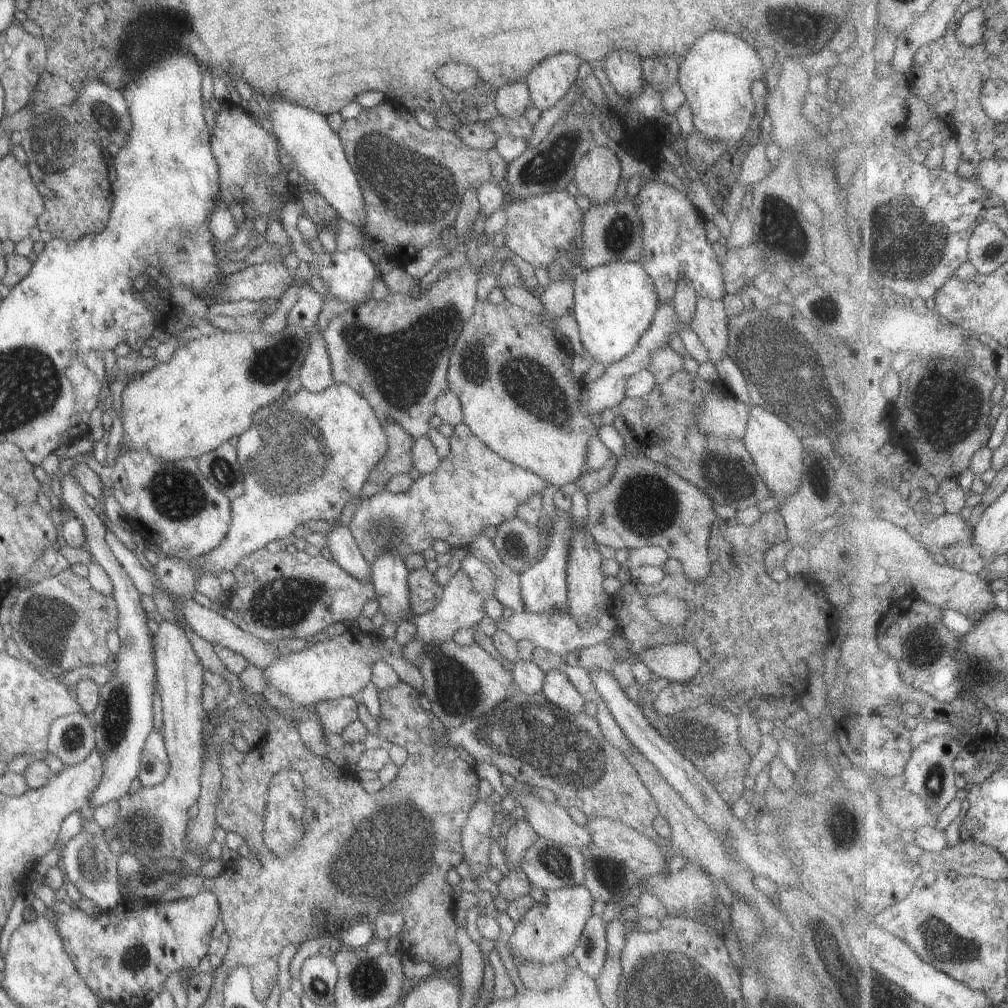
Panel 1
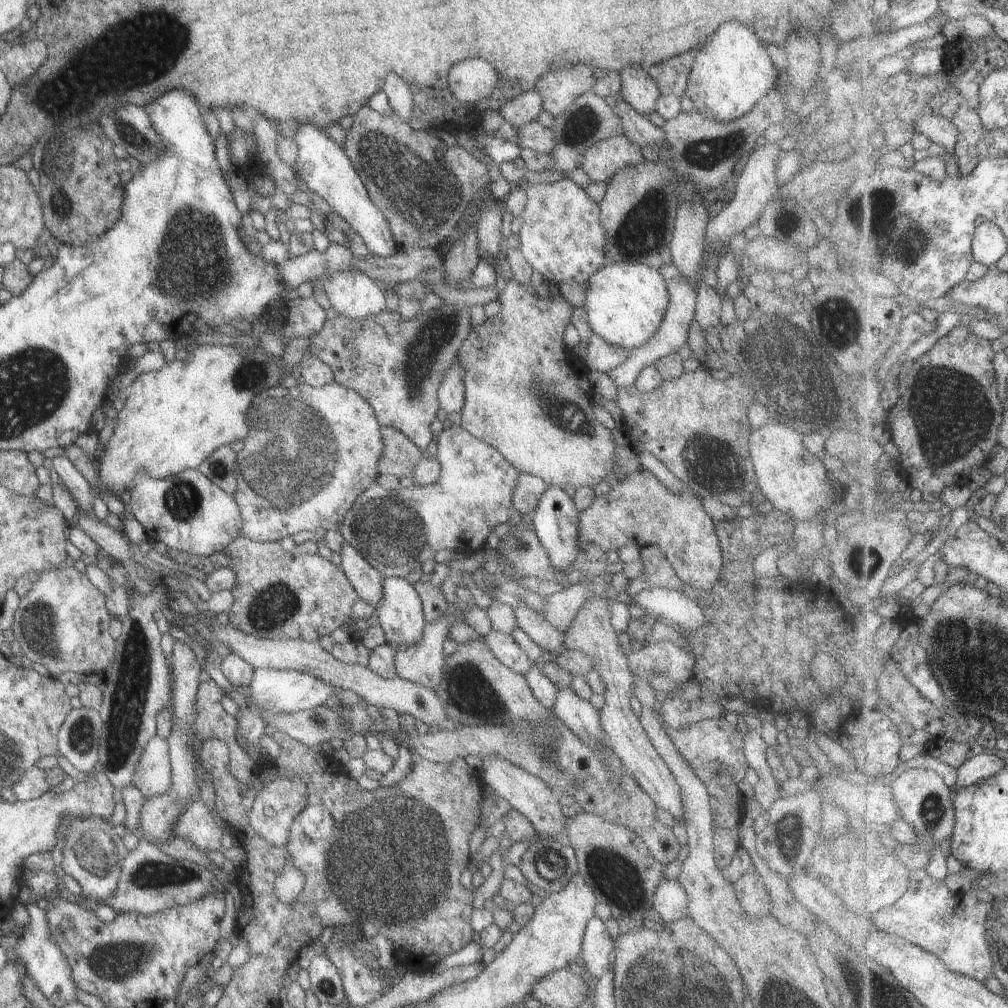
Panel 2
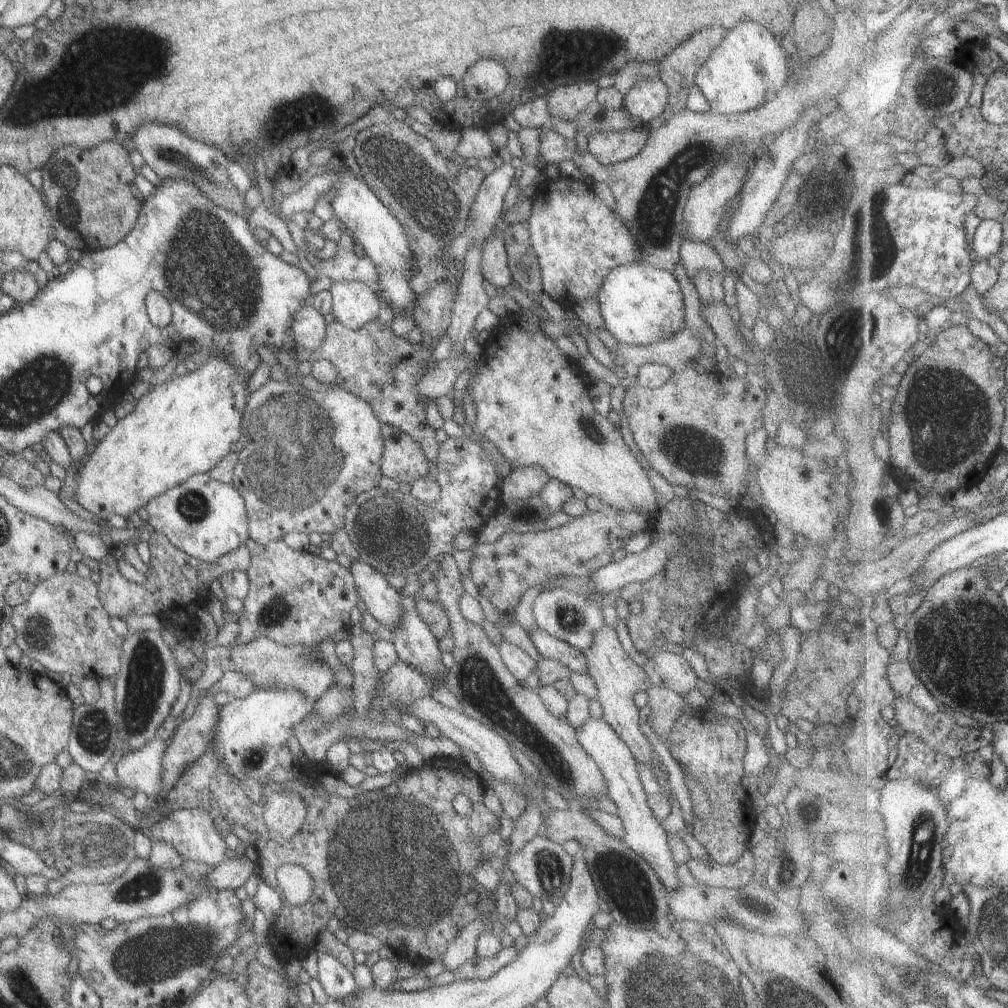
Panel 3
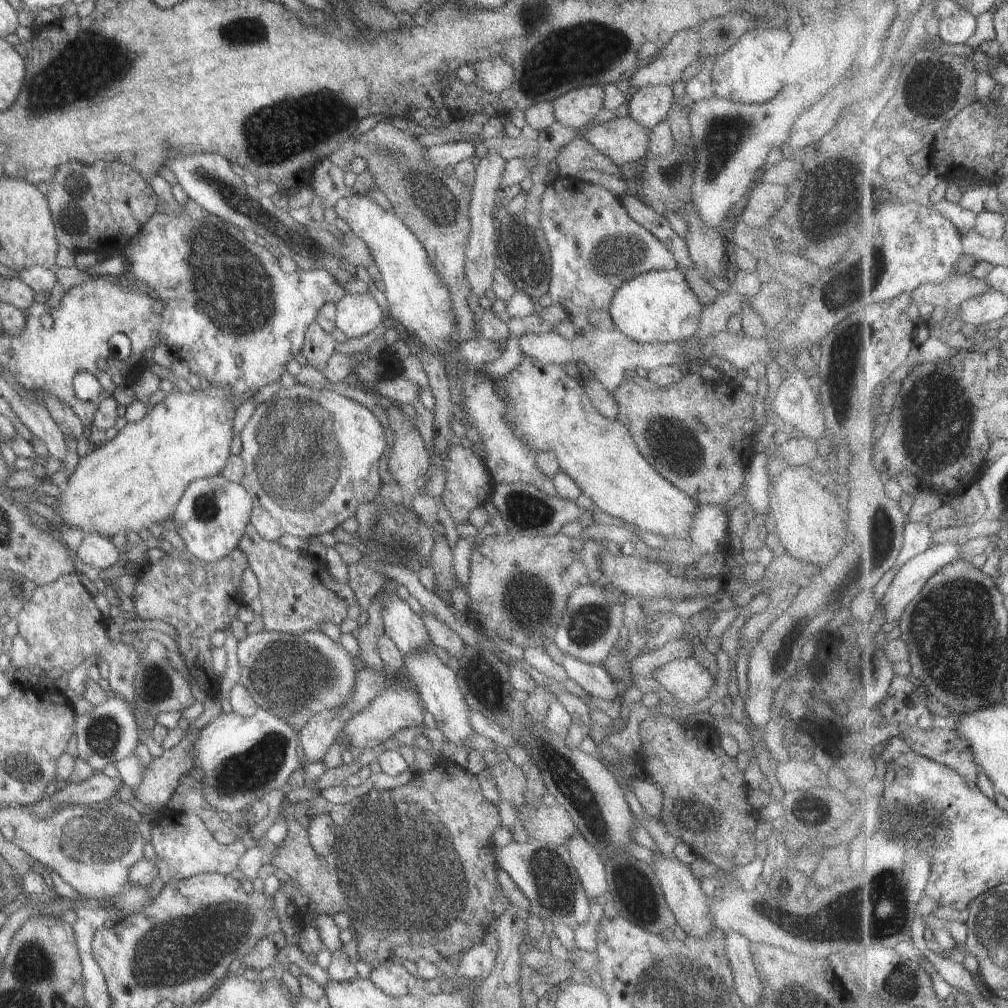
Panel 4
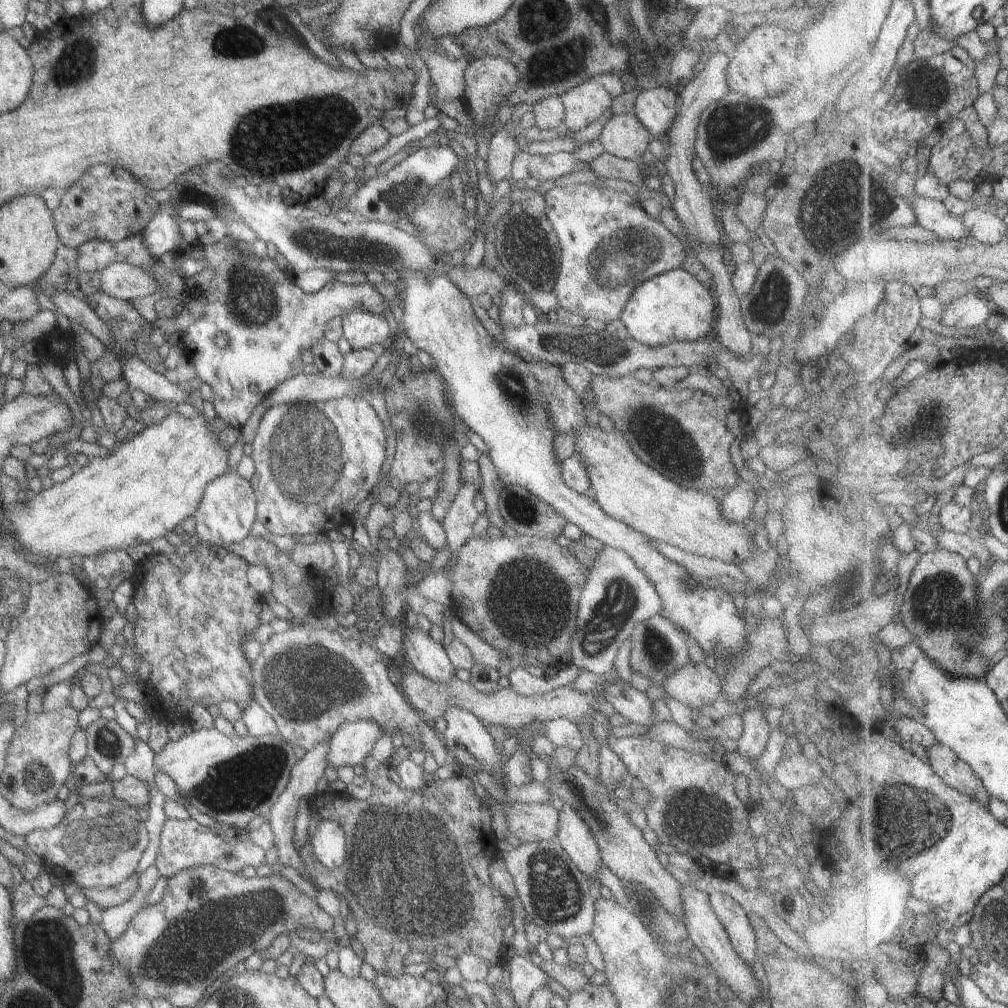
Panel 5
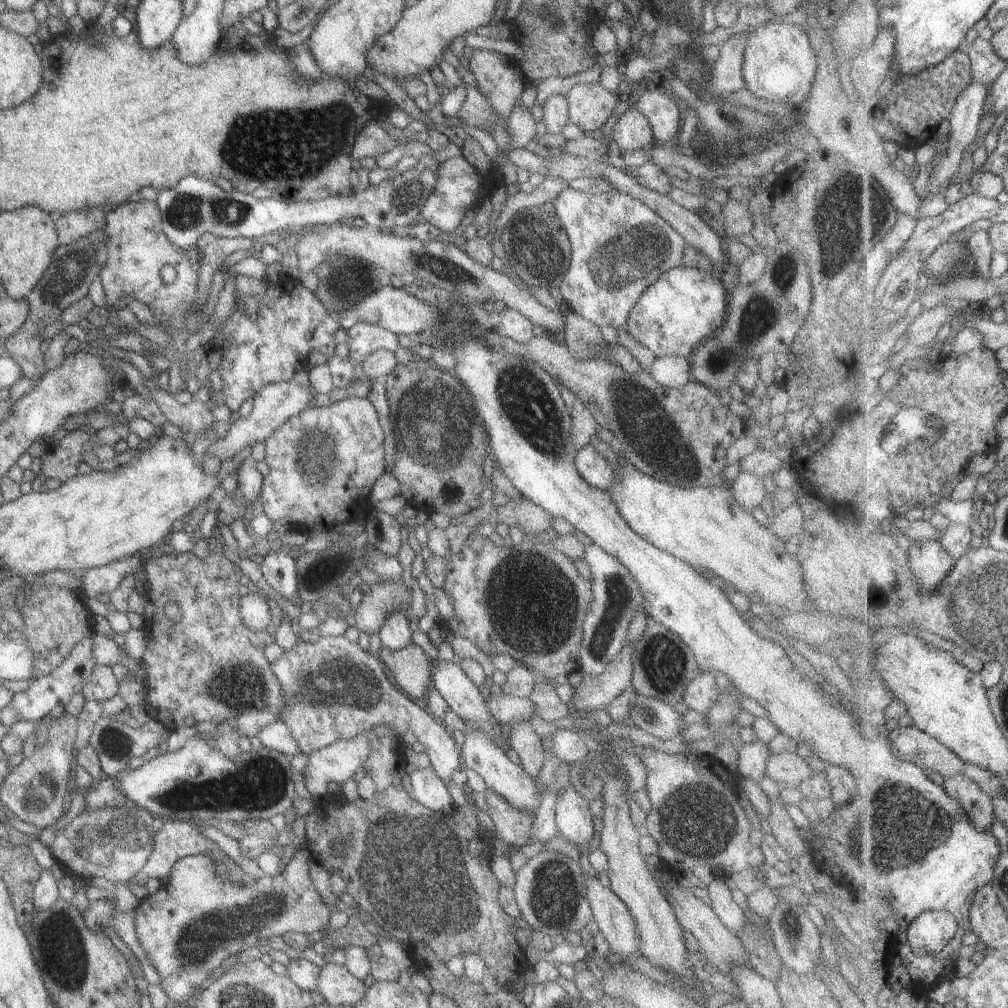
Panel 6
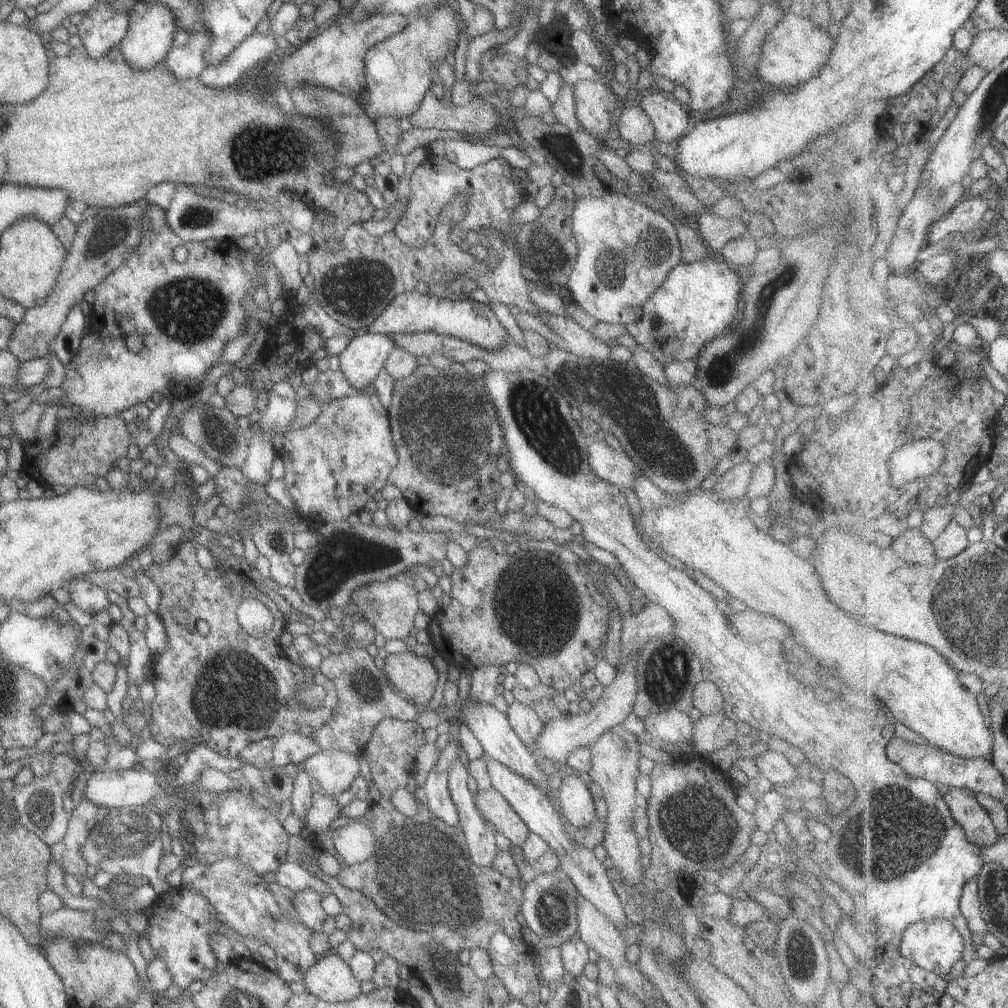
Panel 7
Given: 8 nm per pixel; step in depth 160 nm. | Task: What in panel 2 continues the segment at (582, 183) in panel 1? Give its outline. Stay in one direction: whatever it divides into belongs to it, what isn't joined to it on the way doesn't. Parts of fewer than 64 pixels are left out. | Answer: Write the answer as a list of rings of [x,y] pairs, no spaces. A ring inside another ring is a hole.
[[[623,135],[600,139],[581,155],[578,166],[587,174],[590,182],[607,182],[611,175],[622,168],[642,161],[641,148]]]

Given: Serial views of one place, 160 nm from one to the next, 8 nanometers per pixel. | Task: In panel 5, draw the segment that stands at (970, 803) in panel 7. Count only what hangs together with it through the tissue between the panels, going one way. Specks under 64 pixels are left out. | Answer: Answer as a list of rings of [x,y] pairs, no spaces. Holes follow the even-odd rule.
[[[936,742],[935,748],[928,750],[928,762],[951,788],[967,794],[970,798],[989,804],[989,792],[983,780],[975,773],[971,766],[964,762],[953,748],[941,742]]]

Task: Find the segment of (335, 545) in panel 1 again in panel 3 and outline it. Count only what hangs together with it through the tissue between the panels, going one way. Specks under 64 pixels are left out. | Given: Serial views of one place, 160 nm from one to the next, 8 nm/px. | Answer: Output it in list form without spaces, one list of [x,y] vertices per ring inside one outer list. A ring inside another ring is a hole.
[[[360,559],[351,561],[348,570],[358,600],[365,604],[366,612],[381,626],[387,629],[393,628],[399,622],[401,606],[399,606],[399,593],[394,590],[392,583]]]

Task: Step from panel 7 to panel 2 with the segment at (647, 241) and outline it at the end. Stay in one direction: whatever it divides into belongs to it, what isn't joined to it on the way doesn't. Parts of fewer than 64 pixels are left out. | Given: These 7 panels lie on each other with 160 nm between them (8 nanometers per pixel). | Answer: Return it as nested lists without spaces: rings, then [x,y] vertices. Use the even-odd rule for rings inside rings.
[[[571,179],[558,182],[531,183],[521,188],[527,195],[519,215],[518,247],[527,264],[551,284],[585,286],[589,277],[609,264],[604,253],[606,232],[599,222],[598,204]]]

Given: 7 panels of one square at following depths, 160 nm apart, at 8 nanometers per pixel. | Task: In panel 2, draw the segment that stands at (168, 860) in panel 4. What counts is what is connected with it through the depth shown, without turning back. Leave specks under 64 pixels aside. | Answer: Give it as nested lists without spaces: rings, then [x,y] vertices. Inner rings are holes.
[[[201,800],[189,803],[183,808],[172,826],[173,836],[181,837],[195,848],[205,852],[223,850],[219,843],[221,832],[222,830],[215,824]]]

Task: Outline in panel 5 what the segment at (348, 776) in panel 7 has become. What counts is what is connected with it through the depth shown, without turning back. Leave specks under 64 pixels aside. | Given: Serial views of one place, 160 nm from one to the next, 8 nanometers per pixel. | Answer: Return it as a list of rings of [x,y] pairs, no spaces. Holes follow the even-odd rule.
[[[355,720],[341,724],[328,741],[326,765],[335,770],[339,766],[364,763],[375,741],[383,735],[392,736],[393,728],[379,728],[373,720]]]

